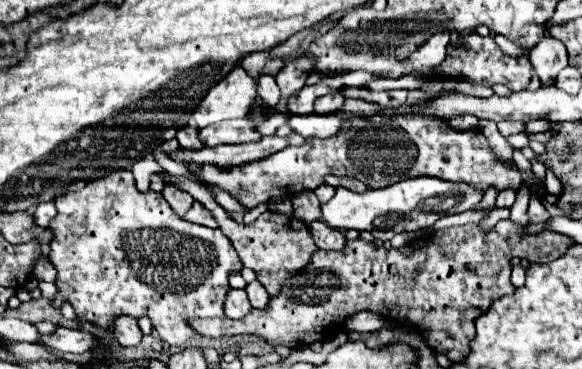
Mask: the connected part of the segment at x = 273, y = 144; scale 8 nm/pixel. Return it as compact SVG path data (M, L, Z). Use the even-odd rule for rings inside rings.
M263 136L261 142L251 142L251 144L237 144L237 146L215 146L215 148L201 148L201 150L177 150L171 152L171 158L177 162L213 162L217 166L239 166L245 162L255 162L263 160L279 150L289 146L287 138L277 138L277 136Z

